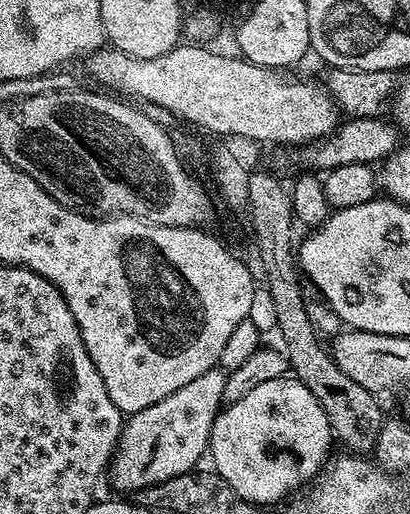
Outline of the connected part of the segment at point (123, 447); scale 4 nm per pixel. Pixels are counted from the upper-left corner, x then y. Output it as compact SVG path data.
M216 367L187 382L167 398L145 410L132 413L122 425L117 447L110 460L109 477L119 490L132 494L192 471L209 447L214 418L223 406L225 381Z

